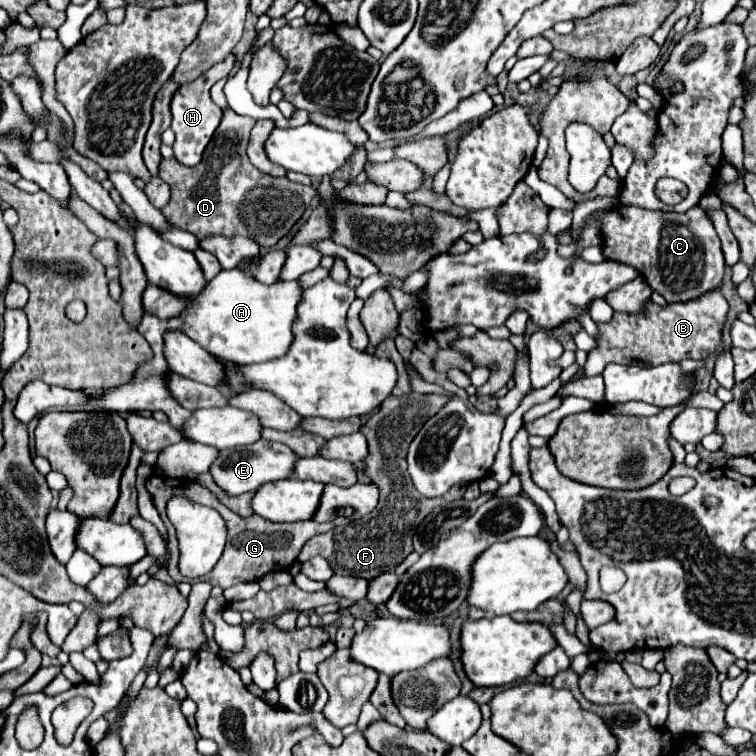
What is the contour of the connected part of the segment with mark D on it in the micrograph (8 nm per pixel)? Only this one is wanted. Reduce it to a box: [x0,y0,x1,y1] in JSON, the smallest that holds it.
[158,109,318,249]

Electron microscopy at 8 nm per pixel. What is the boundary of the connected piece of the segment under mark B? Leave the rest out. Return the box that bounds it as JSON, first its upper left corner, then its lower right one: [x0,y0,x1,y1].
[586,293,728,375]

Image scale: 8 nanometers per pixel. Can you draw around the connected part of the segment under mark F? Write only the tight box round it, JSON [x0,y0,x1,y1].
[298,391,446,581]

